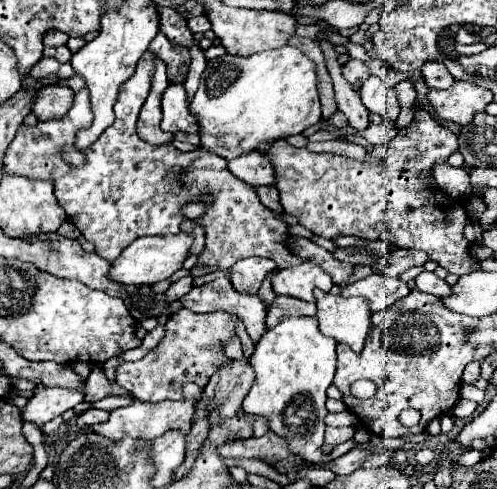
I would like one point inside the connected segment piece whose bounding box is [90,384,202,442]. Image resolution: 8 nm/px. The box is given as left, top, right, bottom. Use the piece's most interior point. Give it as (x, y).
(142, 420)

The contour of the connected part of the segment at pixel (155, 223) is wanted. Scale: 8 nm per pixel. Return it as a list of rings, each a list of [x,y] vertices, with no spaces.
[[[146,52],[142,56],[142,60],[138,60],[134,76],[130,80],[126,80],[118,92],[118,100],[116,100],[116,108],[114,108],[114,112],[116,112],[114,126],[106,128],[104,134],[92,146],[82,150],[82,154],[86,158],[86,162],[82,166],[76,168],[76,166],[66,164],[62,160],[62,150],[64,150],[64,146],[74,146],[76,132],[82,128],[88,128],[92,124],[90,94],[86,88],[76,92],[72,108],[62,118],[38,122],[36,126],[20,126],[18,128],[14,140],[8,144],[4,158],[2,158],[4,174],[10,172],[10,174],[26,176],[32,180],[52,182],[54,196],[56,196],[58,204],[64,208],[68,220],[82,232],[82,236],[88,242],[92,242],[96,246],[96,254],[108,262],[114,262],[120,256],[122,248],[126,248],[126,244],[130,244],[130,240],[136,240],[138,236],[160,234],[160,230],[170,232],[170,234],[178,234],[180,224],[186,220],[186,216],[182,214],[182,208],[190,202],[204,202],[202,196],[212,196],[214,198],[212,202],[204,202],[206,212],[196,218],[196,222],[206,232],[206,246],[204,246],[202,254],[198,256],[196,266],[190,270],[192,278],[204,276],[204,274],[210,274],[216,270],[228,270],[234,262],[238,262],[242,258],[250,258],[250,256],[270,258],[278,264],[278,268],[288,268],[288,266],[300,264],[300,258],[296,254],[292,254],[290,248],[286,246],[286,242],[290,238],[288,224],[284,220],[276,218],[276,214],[260,202],[254,186],[238,180],[228,170],[226,160],[206,152],[204,148],[196,148],[192,152],[180,152],[174,146],[154,148],[152,144],[146,144],[144,140],[138,138],[136,120],[138,120],[140,108],[150,92],[150,80],[154,74],[154,60],[158,60],[158,56],[154,56],[154,52]]]

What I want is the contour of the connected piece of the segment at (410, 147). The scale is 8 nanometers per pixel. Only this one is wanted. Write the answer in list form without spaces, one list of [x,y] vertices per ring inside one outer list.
[[[414,108],[414,124],[406,130],[400,130],[396,138],[392,138],[388,146],[388,156],[382,164],[364,164],[338,154],[310,152],[308,148],[294,148],[286,140],[276,140],[266,156],[276,168],[276,188],[280,192],[280,204],[286,214],[292,214],[300,220],[302,226],[312,230],[316,236],[334,240],[338,236],[356,236],[364,242],[386,240],[396,244],[398,248],[422,250],[430,256],[430,260],[438,262],[450,274],[464,276],[478,270],[480,262],[470,258],[470,242],[464,238],[464,226],[468,220],[464,204],[456,206],[456,202],[436,190],[432,178],[420,178],[420,172],[430,172],[436,162],[446,162],[446,158],[458,148],[456,136],[442,128],[428,112]]]

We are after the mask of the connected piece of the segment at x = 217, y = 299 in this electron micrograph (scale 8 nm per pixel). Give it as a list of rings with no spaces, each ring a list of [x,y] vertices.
[[[216,278],[210,284],[194,286],[186,296],[180,298],[180,304],[192,312],[216,312],[226,310],[236,314],[244,324],[252,342],[258,342],[266,332],[266,308],[260,296],[234,292],[228,278]]]

